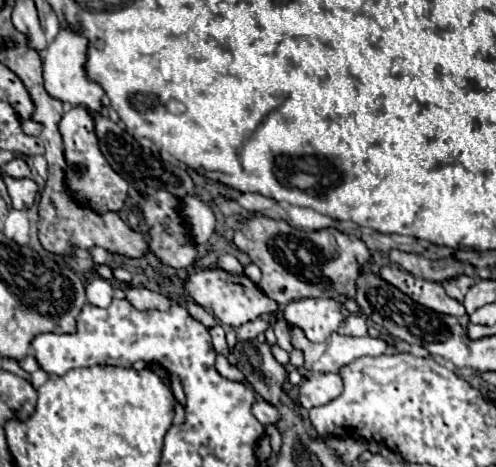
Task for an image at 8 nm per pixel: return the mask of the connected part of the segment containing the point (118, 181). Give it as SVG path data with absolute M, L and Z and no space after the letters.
M74 106L66 108L68 112L60 120L60 134L64 140L64 158L66 158L66 170L64 170L64 186L72 194L74 202L86 208L94 208L98 214L106 212L120 212L126 200L128 184L124 178L120 178L106 158L102 156L98 148L98 138L94 132L94 118L88 110Z

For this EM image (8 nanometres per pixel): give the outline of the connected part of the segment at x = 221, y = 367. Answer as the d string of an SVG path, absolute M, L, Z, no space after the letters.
M216 356L216 370L218 370L224 378L228 378L228 380L236 380L236 382L244 382L244 380L246 380L244 374L242 374L240 370L236 370L234 366L230 366L224 356Z

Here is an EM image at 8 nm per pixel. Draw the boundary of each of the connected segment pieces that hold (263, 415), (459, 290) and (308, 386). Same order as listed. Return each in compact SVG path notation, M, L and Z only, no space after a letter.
M258 400L252 406L252 412L262 424L278 424L278 420L280 420L280 412L272 404L268 404L264 400Z
M456 276L456 278L448 278L442 282L446 294L450 298L456 298L458 302L464 300L464 294L470 290L472 284L474 284L474 278L470 278L470 276Z
M316 374L306 378L298 390L298 404L306 410L328 404L342 394L342 378L338 374Z

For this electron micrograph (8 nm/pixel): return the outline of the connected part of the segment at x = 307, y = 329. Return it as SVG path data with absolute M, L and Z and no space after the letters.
M302 298L282 308L288 326L300 328L310 342L324 342L338 330L344 320L338 300L332 298Z

